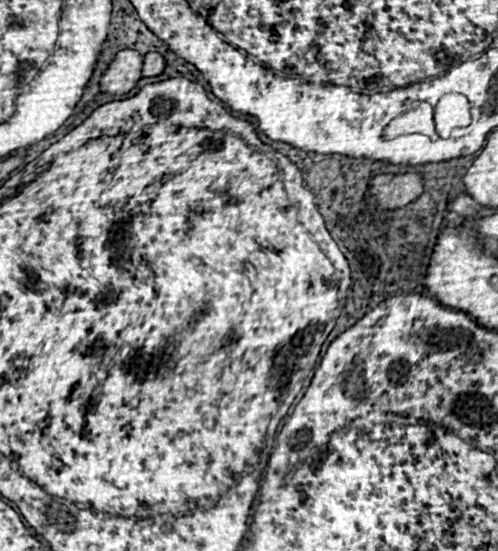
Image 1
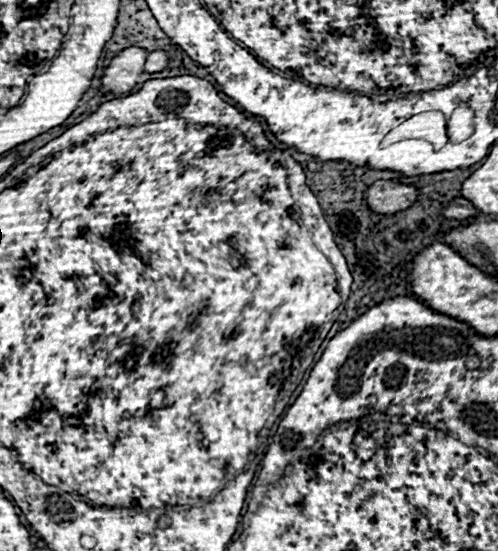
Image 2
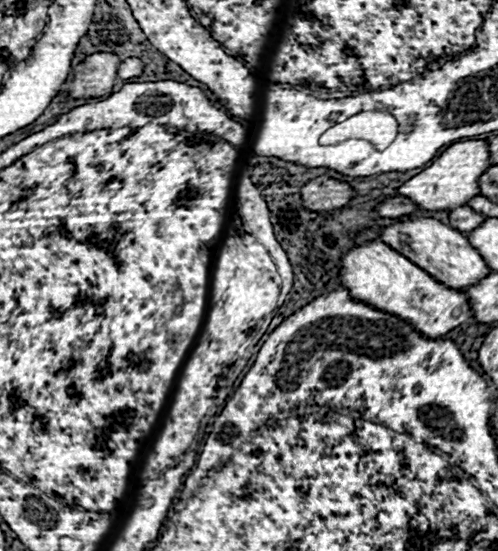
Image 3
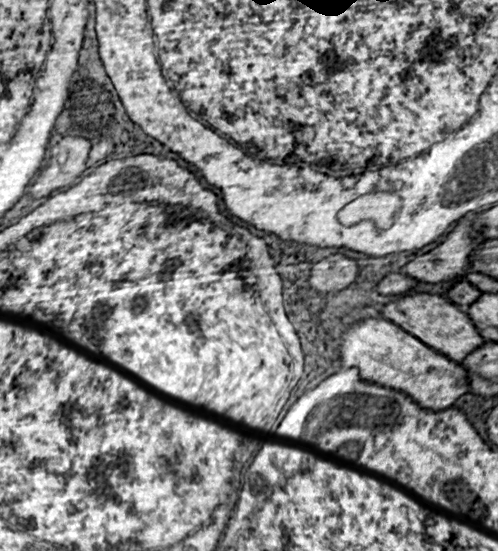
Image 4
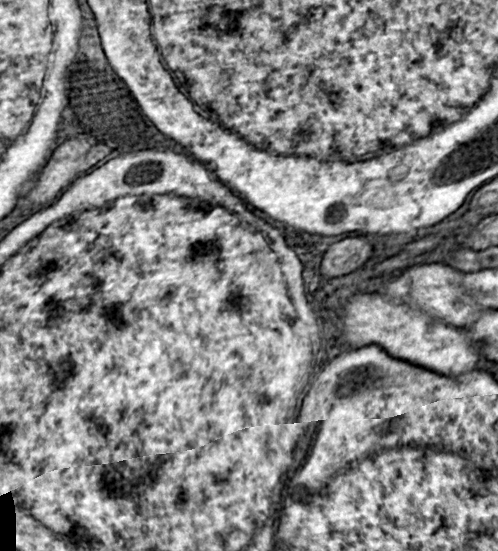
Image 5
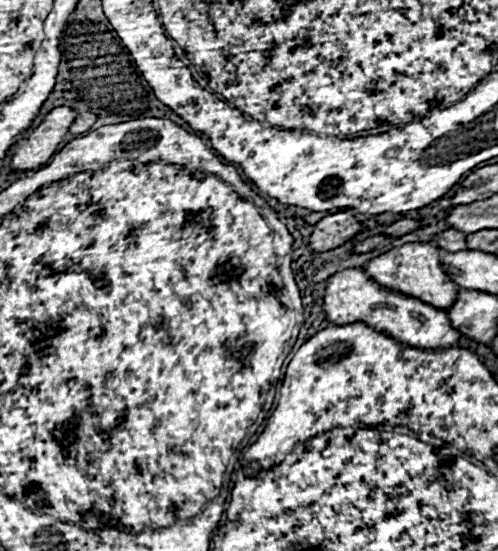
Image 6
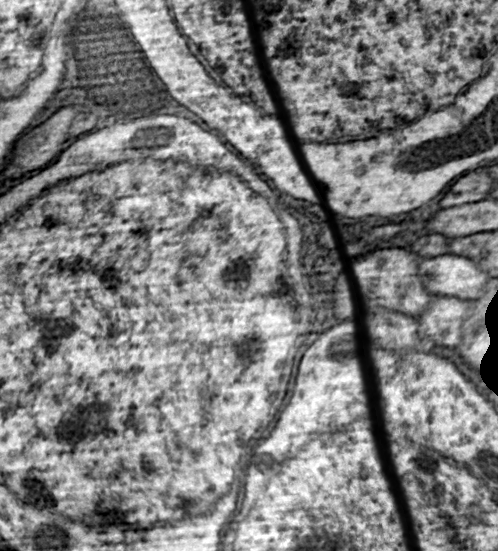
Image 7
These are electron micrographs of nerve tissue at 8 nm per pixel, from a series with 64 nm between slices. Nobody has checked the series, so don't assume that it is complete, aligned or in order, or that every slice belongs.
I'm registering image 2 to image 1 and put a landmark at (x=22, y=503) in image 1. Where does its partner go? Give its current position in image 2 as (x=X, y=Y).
(x=17, y=492)

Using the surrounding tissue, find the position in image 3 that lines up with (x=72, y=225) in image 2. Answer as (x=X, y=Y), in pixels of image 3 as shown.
(x=48, y=224)

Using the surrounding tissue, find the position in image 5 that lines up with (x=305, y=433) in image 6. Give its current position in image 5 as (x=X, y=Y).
(x=349, y=455)

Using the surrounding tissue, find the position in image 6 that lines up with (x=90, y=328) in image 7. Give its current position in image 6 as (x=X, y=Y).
(x=82, y=331)

